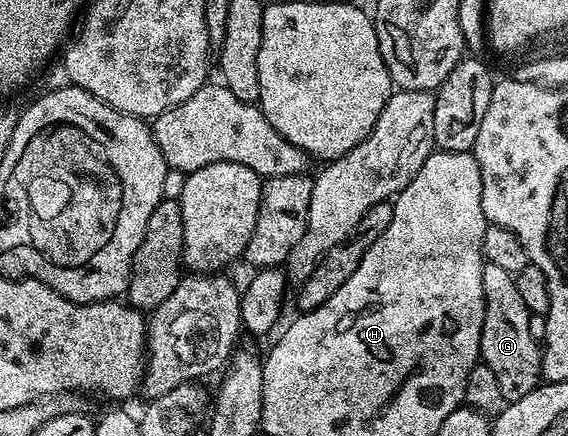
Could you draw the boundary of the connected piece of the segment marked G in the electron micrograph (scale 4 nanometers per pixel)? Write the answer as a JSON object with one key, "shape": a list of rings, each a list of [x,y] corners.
{"shape":[[[484,263],[483,266],[483,297],[485,298],[485,318],[481,326],[481,342],[479,343],[479,354],[482,363],[497,374],[497,383],[501,385],[501,394],[504,401],[510,402],[525,398],[534,388],[538,388],[543,375],[543,354],[540,341],[535,340],[529,334],[529,318],[531,311],[525,306],[521,299],[521,293],[517,290],[517,282],[509,270],[501,270],[501,266],[493,266]]]}

